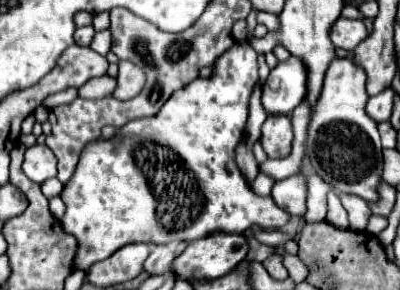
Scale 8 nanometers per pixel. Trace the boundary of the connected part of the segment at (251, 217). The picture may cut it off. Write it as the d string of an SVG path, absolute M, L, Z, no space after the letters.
M237 41L229 51L225 51L217 63L213 65L213 77L209 79L203 79L203 77L197 77L193 83L189 83L187 87L175 91L169 101L161 107L161 111L153 117L145 117L145 119L135 119L135 121L129 121L125 127L121 127L117 131L117 135L113 139L99 139L99 141L93 141L89 143L89 147L83 149L81 153L81 159L79 159L79 165L73 173L73 177L67 181L67 185L63 187L63 193L61 193L61 199L67 207L63 219L61 219L61 227L73 235L77 239L77 255L73 259L73 269L79 269L79 271L87 271L93 263L97 261L103 261L107 257L111 257L117 249L129 245L129 243L155 243L155 245L169 245L169 243L175 243L175 241L195 241L195 239L201 239L209 233L215 233L215 231L225 231L225 233L245 233L247 229L251 229L253 225L259 225L261 229L281 229L287 221L289 221L289 213L279 209L273 201L273 197L259 197L251 185L247 183L245 175L241 173L241 169L237 167L237 161L235 161L235 149L237 145L241 143L241 139L245 137L245 123L247 123L247 107L249 107L249 97L251 97L251 91L253 91L253 85L257 83L259 75L257 75L257 53L251 49L251 45L247 41Z

